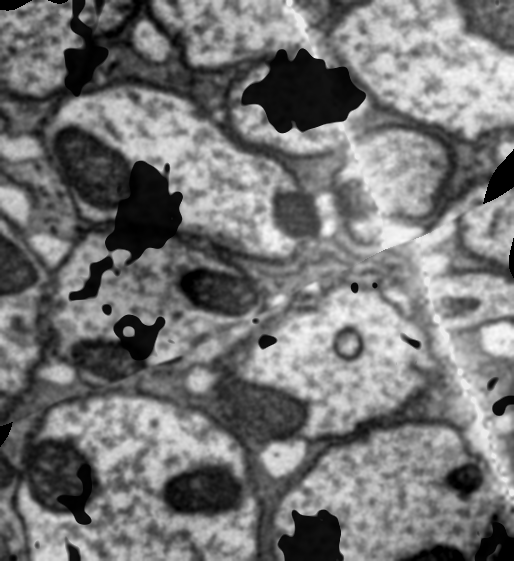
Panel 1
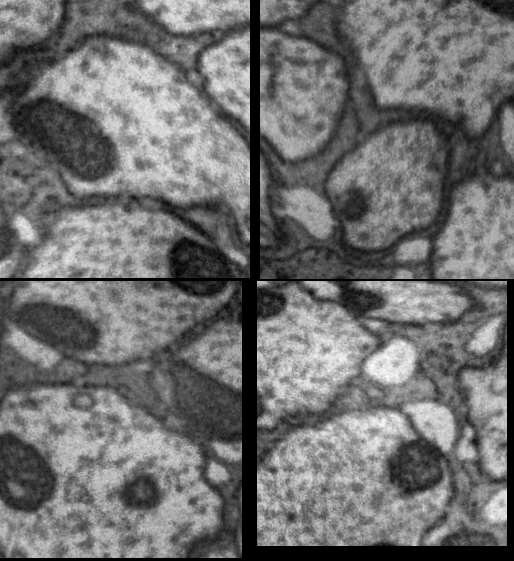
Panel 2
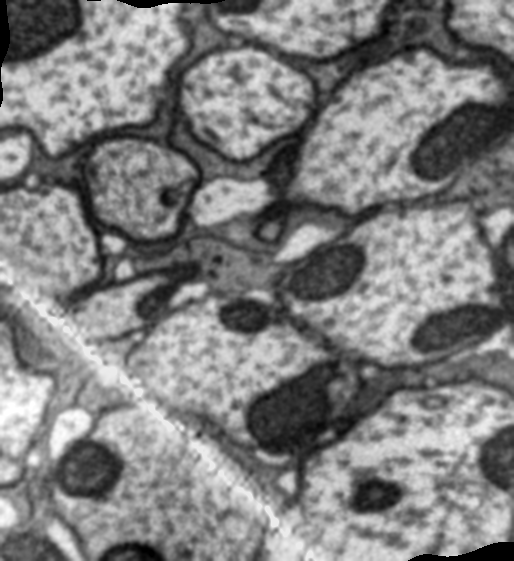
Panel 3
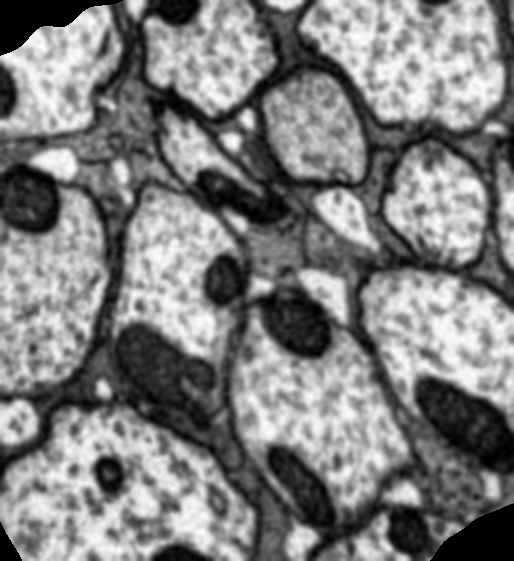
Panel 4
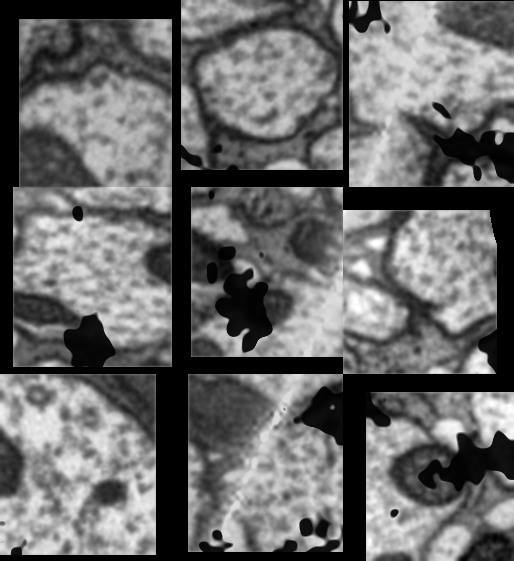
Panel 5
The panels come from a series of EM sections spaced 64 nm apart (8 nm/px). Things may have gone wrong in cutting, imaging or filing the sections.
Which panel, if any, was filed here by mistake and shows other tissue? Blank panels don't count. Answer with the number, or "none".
none

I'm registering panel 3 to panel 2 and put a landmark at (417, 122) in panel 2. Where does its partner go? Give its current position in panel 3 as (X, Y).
(106, 140)

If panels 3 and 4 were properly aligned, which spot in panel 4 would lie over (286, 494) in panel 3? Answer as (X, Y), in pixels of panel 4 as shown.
(85, 387)

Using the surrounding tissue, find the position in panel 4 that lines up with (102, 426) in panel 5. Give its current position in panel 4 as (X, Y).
(171, 463)

